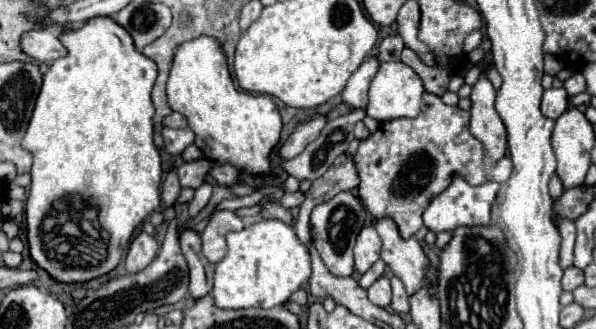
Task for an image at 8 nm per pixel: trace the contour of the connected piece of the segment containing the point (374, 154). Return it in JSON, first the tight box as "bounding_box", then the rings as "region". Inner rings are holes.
{"bounding_box":[354,93,484,239],"region":[[[424,93],[422,95],[422,111],[416,119],[392,119],[378,127],[370,139],[362,141],[354,163],[360,175],[360,199],[370,211],[374,219],[392,219],[398,225],[400,237],[410,239],[422,227],[422,211],[428,207],[430,199],[440,195],[452,181],[452,175],[462,175],[470,185],[482,185],[484,177],[484,147],[482,143],[470,133],[470,113],[462,111],[460,107],[450,107],[442,103],[438,95]]]}

